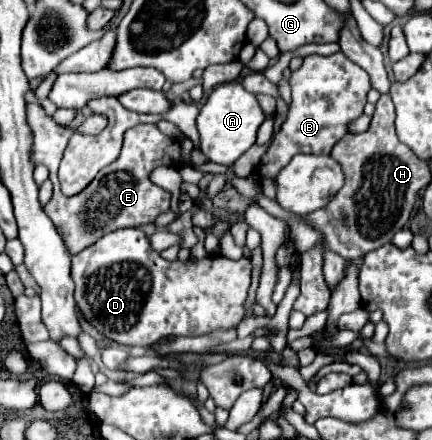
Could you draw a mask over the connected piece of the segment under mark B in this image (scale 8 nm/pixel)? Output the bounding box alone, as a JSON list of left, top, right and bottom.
[256,42,372,178]

